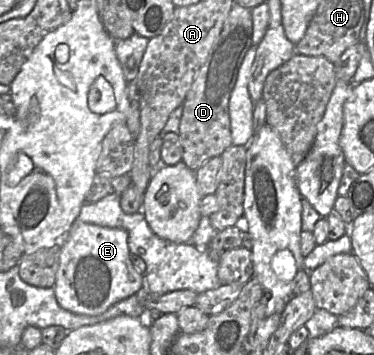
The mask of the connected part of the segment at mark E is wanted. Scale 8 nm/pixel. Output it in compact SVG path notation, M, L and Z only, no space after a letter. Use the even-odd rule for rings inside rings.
M76 220L60 248L53 286L58 304L75 314L95 316L135 294L145 285L145 280L134 268L131 256L125 230Z

